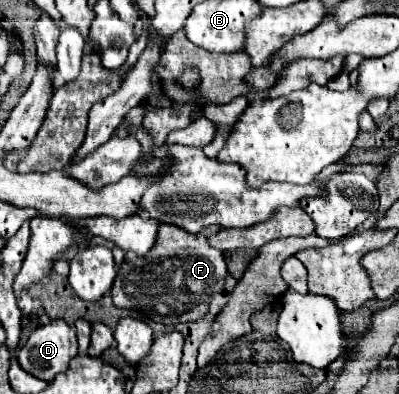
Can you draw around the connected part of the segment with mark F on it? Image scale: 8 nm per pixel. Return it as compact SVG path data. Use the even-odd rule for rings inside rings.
M160 224L156 246L146 256L126 254L114 284L114 306L136 310L160 324L198 322L208 314L208 302L214 294L224 292L228 268L224 252L210 246L208 238L218 234L222 226L210 226L198 234L188 234L176 224Z

